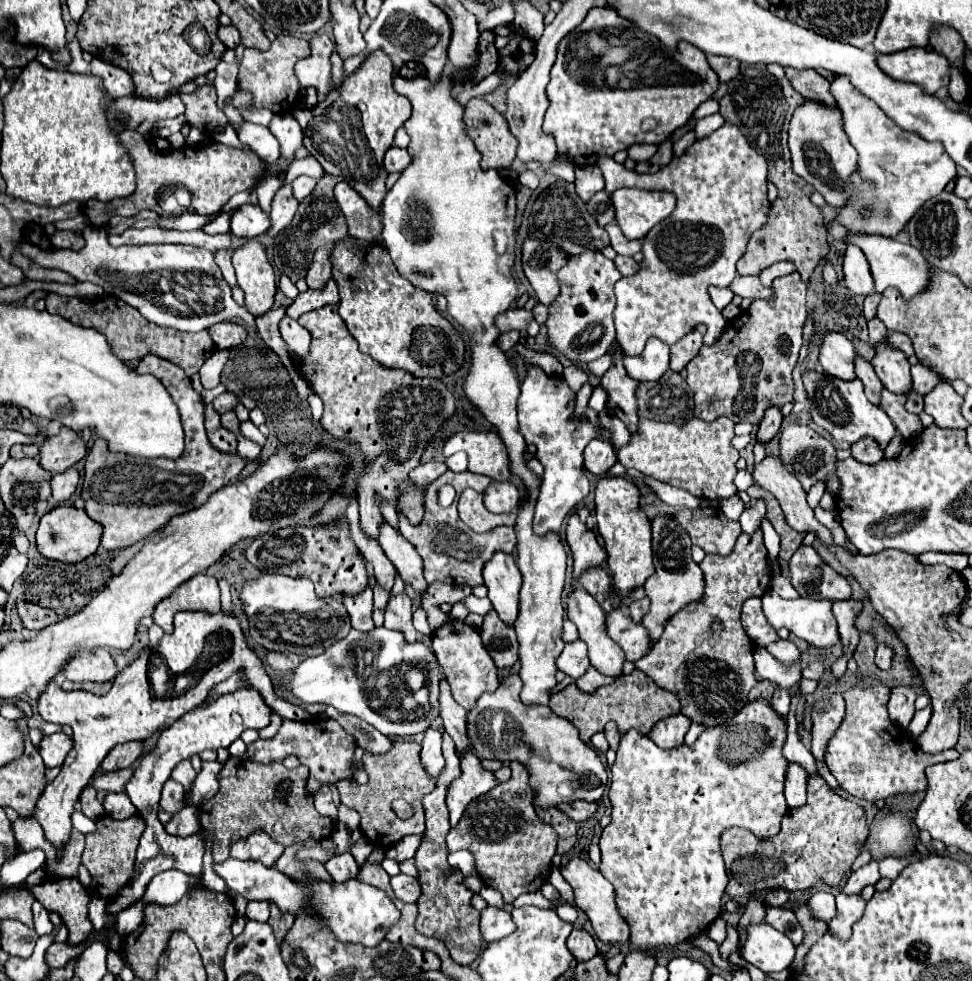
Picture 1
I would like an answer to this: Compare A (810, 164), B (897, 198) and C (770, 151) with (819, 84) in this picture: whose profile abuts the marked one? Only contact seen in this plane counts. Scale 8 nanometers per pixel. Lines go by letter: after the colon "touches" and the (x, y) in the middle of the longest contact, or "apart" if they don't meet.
A: touches (820, 100)
B: touches (832, 95)
C: touches (793, 87)

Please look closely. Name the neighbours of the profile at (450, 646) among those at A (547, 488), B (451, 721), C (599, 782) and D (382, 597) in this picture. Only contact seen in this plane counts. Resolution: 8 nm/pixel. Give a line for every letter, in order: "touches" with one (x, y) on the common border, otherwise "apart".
A: apart
B: touches (452, 695)
C: touches (482, 693)
D: apart

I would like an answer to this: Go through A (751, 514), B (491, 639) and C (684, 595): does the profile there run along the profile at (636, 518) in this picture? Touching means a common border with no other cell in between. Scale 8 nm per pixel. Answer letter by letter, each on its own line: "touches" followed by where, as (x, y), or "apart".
A: apart
B: apart
C: touches (652, 553)

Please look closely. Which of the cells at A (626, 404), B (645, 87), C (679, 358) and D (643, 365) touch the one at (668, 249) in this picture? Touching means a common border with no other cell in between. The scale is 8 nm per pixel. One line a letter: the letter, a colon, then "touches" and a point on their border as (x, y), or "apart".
A: touches (619, 346)
B: touches (602, 157)
C: touches (682, 337)
D: touches (645, 344)

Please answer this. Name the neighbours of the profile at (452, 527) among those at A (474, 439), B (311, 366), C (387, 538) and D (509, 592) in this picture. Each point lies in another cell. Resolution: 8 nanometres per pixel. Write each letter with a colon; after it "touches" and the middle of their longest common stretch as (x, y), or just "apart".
A: touches (482, 474)
B: touches (397, 486)
C: touches (417, 553)
D: touches (488, 558)

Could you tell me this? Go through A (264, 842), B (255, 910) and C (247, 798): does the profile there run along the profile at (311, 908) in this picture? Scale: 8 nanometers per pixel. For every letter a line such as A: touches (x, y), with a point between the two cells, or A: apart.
A: touches (252, 860)
B: touches (260, 900)
C: touches (223, 860)

